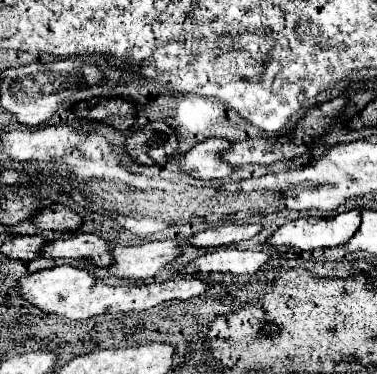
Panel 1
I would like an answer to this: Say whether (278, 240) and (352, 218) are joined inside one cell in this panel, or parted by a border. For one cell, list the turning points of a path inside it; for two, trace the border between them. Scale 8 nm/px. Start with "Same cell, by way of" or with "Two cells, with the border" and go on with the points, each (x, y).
Same cell, by way of (340, 232)

